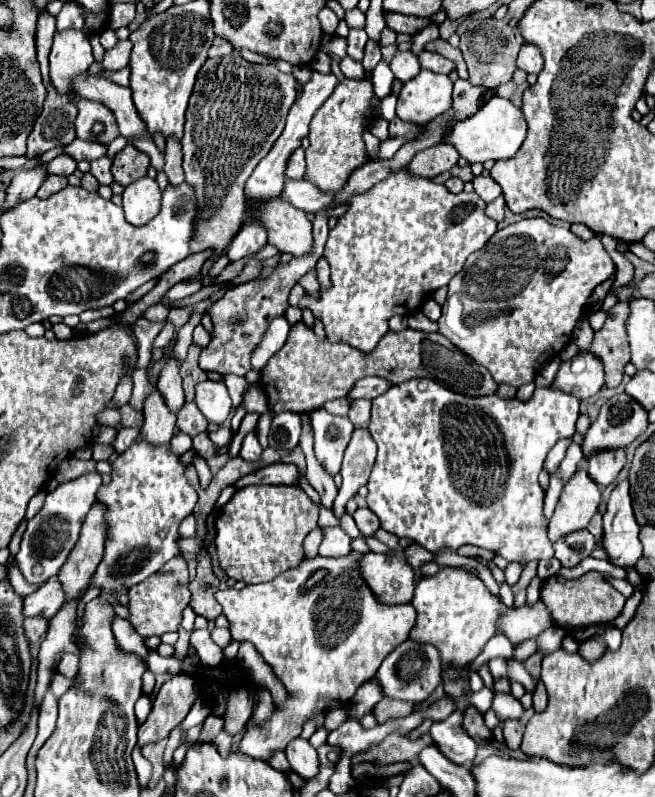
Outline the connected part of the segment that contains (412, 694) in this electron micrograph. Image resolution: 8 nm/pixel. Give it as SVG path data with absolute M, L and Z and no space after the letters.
M404 641L402 645L398 645L380 665L376 677L382 685L384 697L386 699L400 699L400 701L410 701L414 705L424 703L434 691L436 687L442 683L442 669L438 663L438 649L434 649L434 645L422 645L416 641Z

